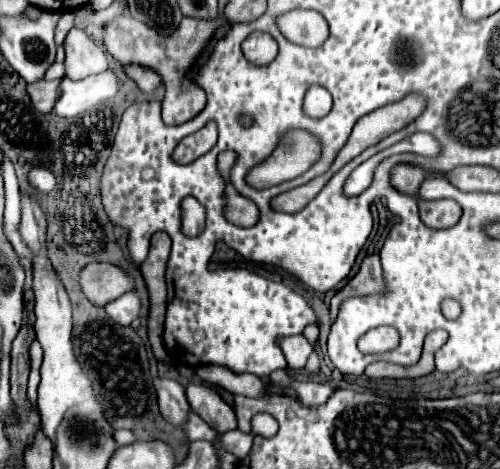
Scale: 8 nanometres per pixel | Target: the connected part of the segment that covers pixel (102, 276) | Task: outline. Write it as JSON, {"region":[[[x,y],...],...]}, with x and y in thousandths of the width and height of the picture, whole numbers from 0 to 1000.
{"region":[[[174,563],[158,588],[166,627],[194,652],[238,635],[270,614],[270,597],[230,563]]]}

